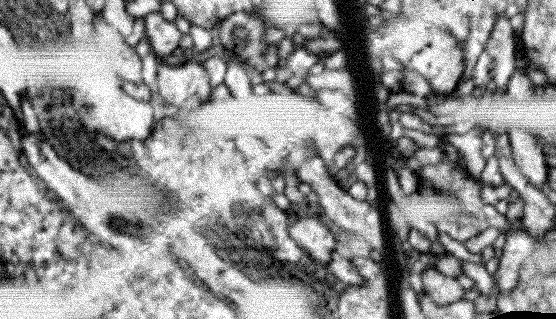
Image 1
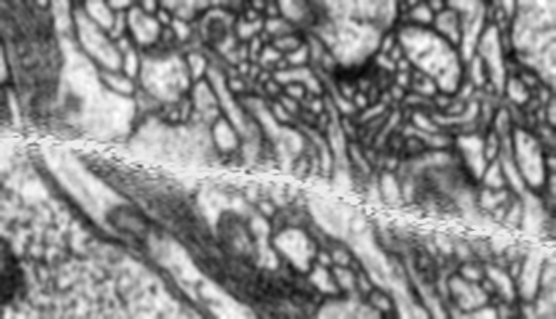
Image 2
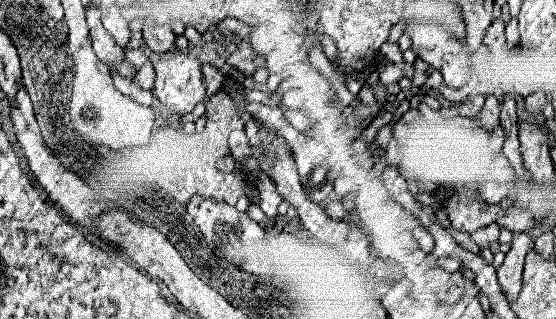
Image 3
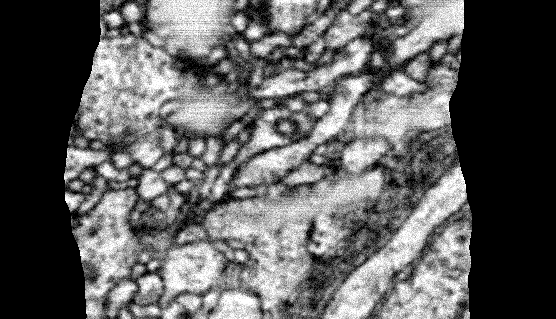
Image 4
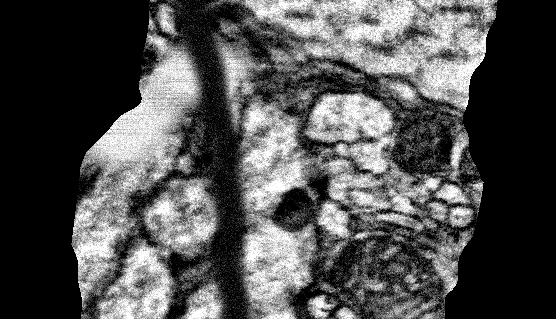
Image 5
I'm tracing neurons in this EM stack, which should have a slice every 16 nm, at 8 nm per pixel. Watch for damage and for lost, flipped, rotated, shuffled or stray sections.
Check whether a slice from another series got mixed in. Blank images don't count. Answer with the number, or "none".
5

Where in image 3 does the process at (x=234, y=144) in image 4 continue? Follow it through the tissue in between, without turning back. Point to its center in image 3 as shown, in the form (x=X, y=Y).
(x=296, y=118)

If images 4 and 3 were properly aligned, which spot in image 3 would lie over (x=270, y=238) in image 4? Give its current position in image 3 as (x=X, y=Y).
(x=205, y=159)

